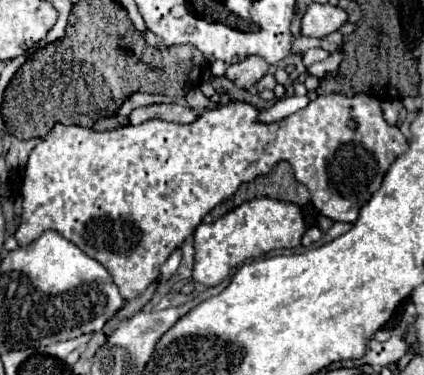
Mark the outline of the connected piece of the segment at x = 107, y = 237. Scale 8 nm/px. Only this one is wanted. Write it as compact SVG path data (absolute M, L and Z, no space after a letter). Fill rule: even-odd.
M342 93L318 95L308 107L280 119L280 123L262 123L258 113L250 103L232 101L214 111L206 111L190 125L160 119L146 121L138 127L124 125L112 131L54 125L46 139L32 149L26 165L22 183L24 213L16 231L16 237L20 235L18 245L30 245L42 231L60 233L102 263L118 285L120 295L128 301L142 295L156 281L160 265L172 251L182 247L208 211L230 199L242 183L270 173L280 159L292 165L296 181L310 191L314 207L324 217L354 223L360 207L380 187L390 163L408 149L408 141L400 129L384 121L380 101L366 93L354 97Z

